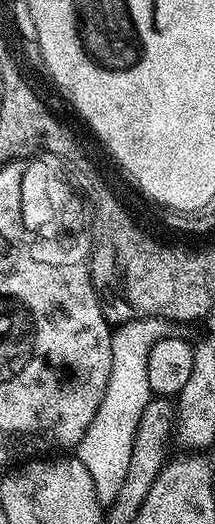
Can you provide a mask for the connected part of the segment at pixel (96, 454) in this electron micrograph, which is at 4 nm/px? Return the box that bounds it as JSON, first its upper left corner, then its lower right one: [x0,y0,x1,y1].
[74,319,166,505]

